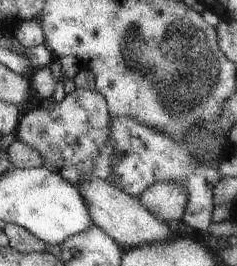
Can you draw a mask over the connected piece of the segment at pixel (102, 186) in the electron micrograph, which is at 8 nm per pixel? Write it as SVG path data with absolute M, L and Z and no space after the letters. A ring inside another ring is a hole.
M83 175L81 181L75 184L75 187L79 189L79 193L81 193L83 201L85 201L91 221L95 226L107 233L119 247L123 249L133 248L140 245L149 245L149 243L157 243L157 241L165 242L169 239L171 229L169 229L168 223L153 217L139 203L139 199L132 195L127 195L110 181L98 179L93 175Z

